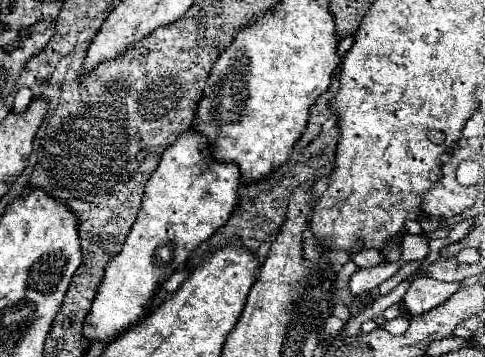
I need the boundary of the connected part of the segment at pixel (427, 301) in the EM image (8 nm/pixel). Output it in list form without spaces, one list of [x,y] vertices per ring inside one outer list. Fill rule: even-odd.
[[[414,279],[410,289],[404,295],[404,303],[408,303],[408,313],[422,315],[424,311],[430,311],[432,307],[438,307],[448,297],[452,297],[462,283],[444,283],[436,279]]]

